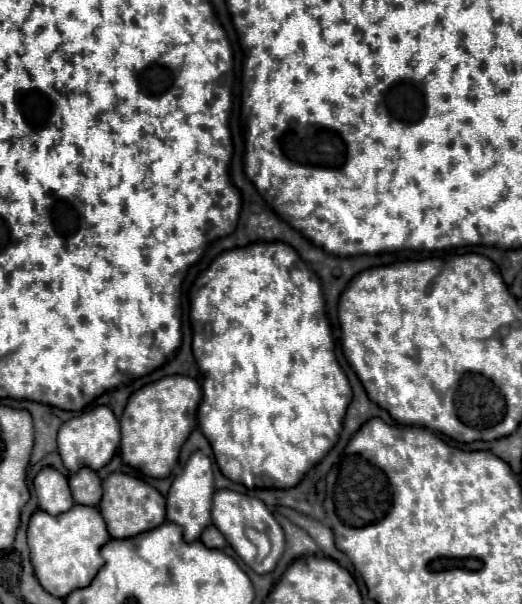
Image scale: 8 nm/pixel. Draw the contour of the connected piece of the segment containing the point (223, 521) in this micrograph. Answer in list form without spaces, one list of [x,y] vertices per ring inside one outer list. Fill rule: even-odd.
[[[216,490],[214,494],[214,506],[212,506],[212,520],[214,520],[214,526],[224,534],[224,538],[228,540],[228,544],[236,550],[236,554],[250,566],[254,568],[256,574],[268,574],[274,570],[278,558],[282,556],[284,552],[284,532],[280,528],[280,524],[276,522],[276,518],[270,514],[270,510],[264,506],[262,500],[254,498],[254,496],[246,496],[246,494],[238,494],[234,490]],[[246,528],[254,528],[258,532],[264,532],[270,542],[272,542],[272,552],[268,554],[268,558],[264,560],[266,562],[266,568],[262,564],[254,564],[254,558],[256,558],[256,546],[246,538]]]

